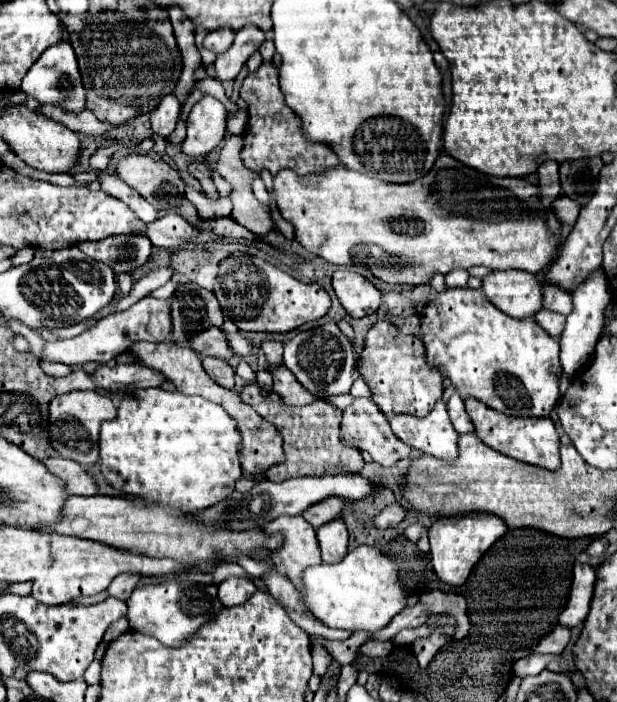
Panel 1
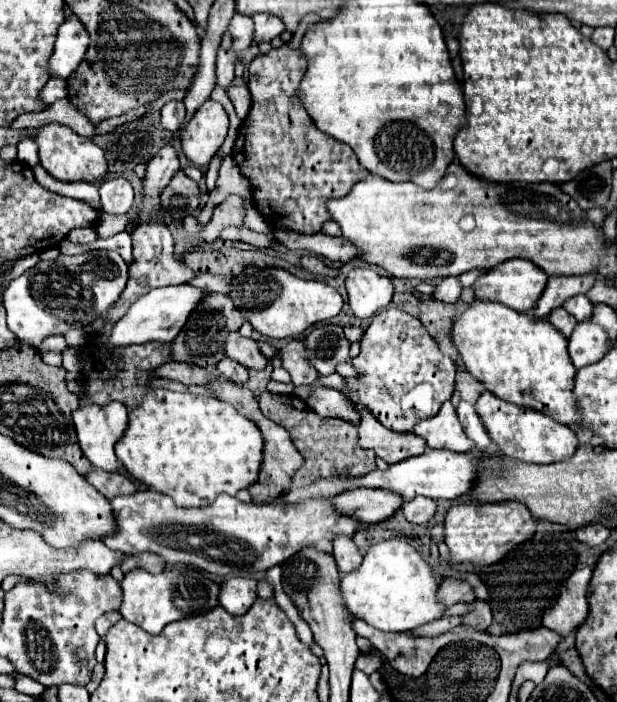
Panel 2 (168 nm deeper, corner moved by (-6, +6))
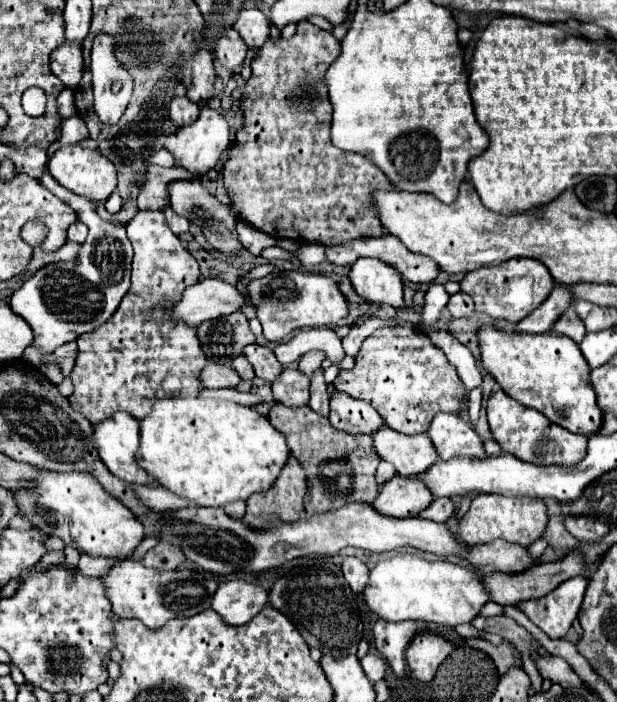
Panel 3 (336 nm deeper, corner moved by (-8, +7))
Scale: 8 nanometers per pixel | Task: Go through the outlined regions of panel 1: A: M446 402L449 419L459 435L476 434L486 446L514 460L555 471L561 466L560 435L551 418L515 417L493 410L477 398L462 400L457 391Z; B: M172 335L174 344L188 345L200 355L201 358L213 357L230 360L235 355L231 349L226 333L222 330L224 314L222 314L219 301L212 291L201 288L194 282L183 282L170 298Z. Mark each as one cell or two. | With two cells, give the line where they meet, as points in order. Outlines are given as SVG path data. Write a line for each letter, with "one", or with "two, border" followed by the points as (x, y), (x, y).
A: two, border (464, 401), (464, 408), (472, 422), (474, 432)
B: two, border (221, 329), (209, 326), (196, 333), (189, 340), (189, 345)

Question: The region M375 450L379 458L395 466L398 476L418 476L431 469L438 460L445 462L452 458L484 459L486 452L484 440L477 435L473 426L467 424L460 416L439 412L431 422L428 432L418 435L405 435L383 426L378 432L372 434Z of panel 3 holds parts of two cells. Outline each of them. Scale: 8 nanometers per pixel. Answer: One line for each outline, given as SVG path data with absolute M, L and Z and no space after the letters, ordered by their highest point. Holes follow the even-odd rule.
M439 412L431 422L428 436L435 446L440 460L452 458L484 459L484 440L477 435L473 426L460 416Z
M383 426L372 436L379 458L393 464L398 476L418 476L440 460L428 432L405 435Z

